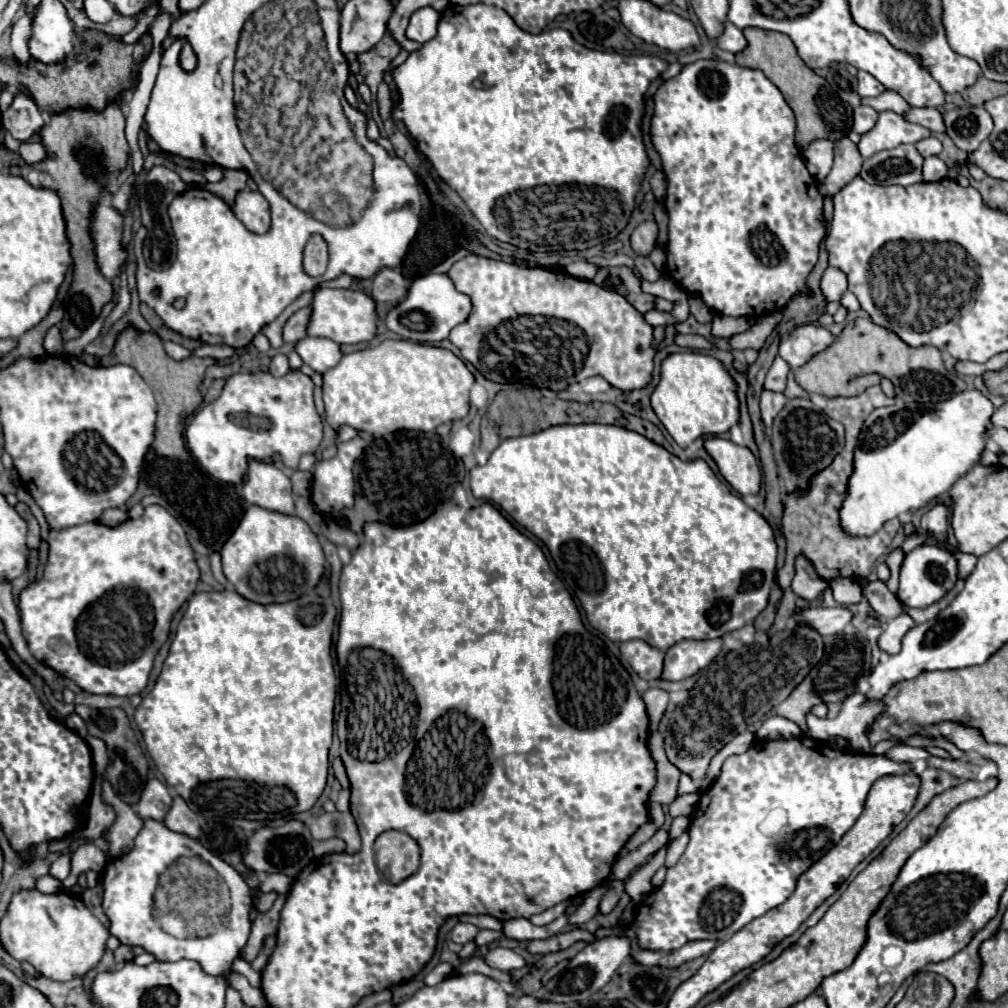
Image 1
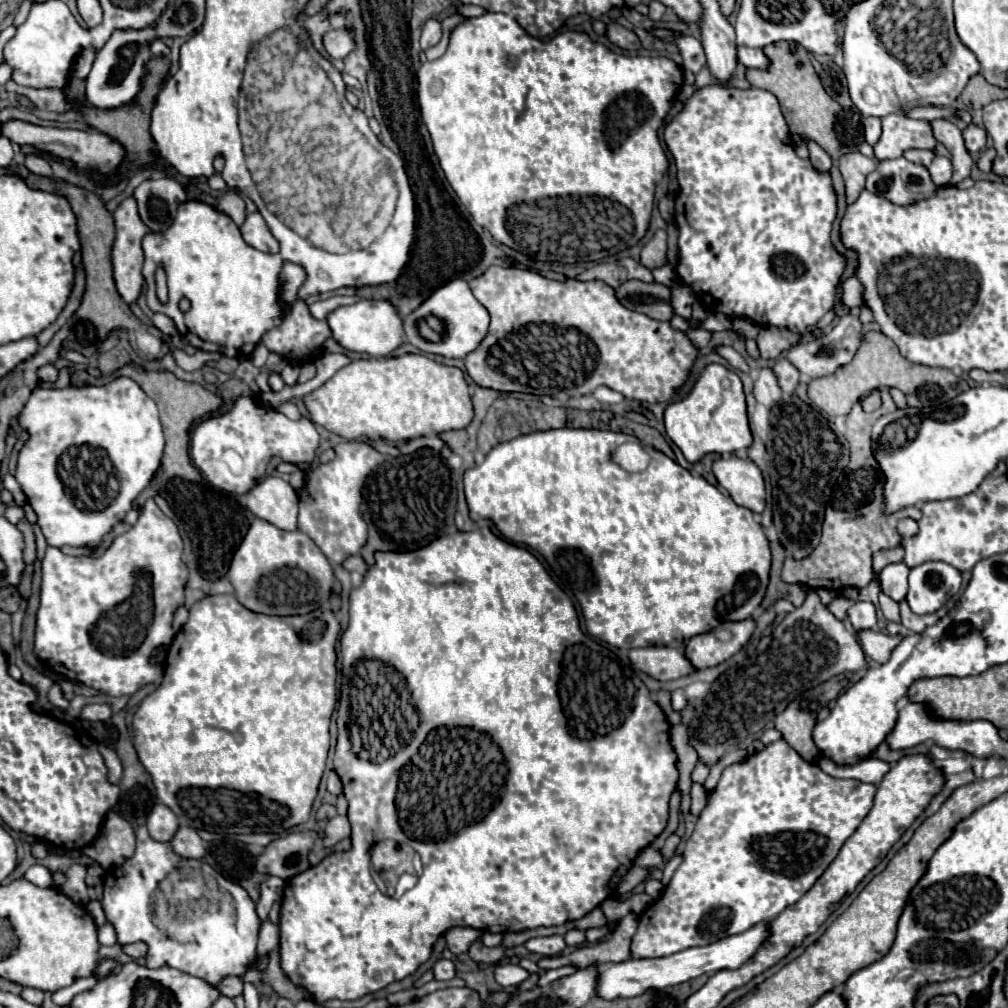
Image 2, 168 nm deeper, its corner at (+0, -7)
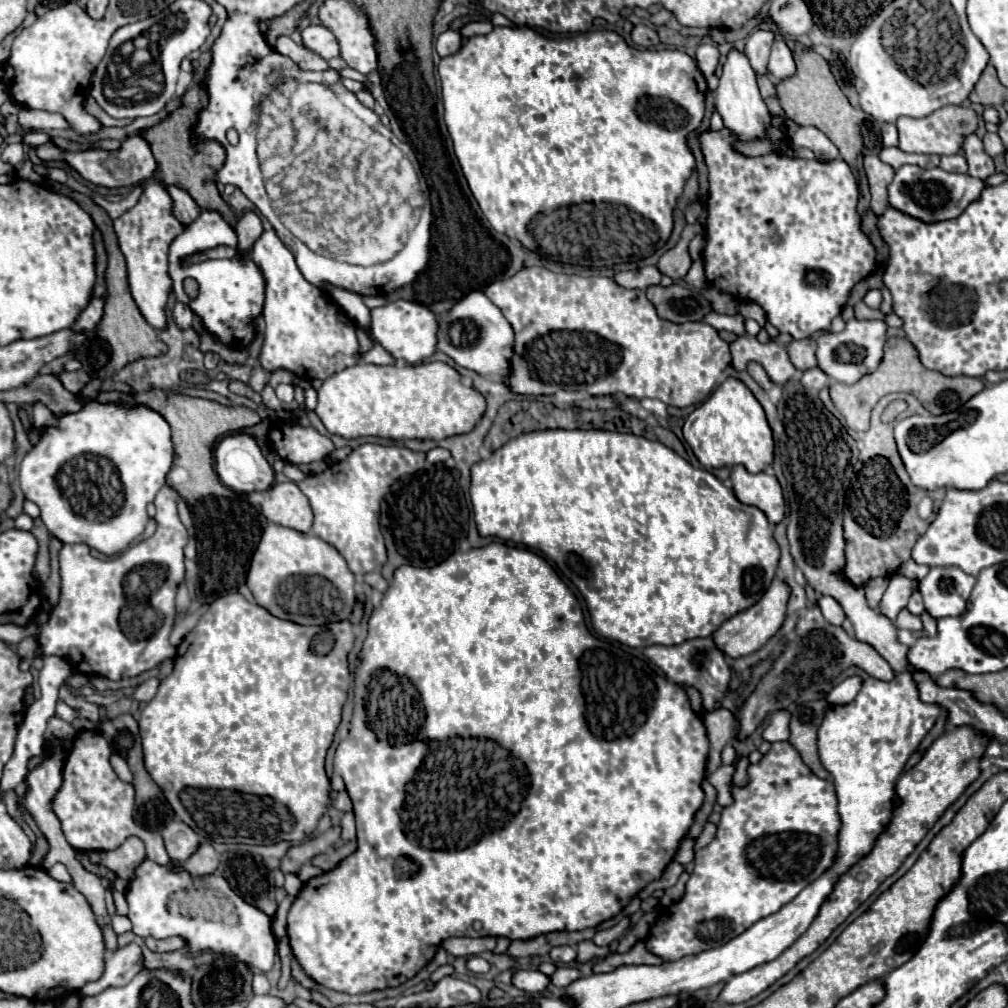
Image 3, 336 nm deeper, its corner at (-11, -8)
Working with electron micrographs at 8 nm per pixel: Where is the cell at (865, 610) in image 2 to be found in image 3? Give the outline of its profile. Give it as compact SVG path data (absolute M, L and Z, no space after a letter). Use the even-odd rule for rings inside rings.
M899 573L893 575L893 583L891 583L889 589L885 591L879 611L893 621L893 619L897 617L897 613L907 605L909 597L917 591L917 587L919 587L919 581L917 581L917 579L903 577L903 575L899 575Z

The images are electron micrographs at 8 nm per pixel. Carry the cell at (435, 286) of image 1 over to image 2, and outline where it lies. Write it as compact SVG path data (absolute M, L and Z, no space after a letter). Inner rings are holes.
M450 280L448 284L436 288L412 314L404 316L404 320L402 320L406 342L414 344L422 352L440 354L440 356L446 356L446 358L464 358L468 352L472 352L476 348L476 344L480 344L480 340L486 336L488 322L490 322L490 316L488 316L486 308L474 298L474 294L470 292L470 288L468 288L468 284L464 280ZM430 314L444 322L446 334L444 334L444 338L440 342L428 342L418 332L416 322L420 318L430 316Z

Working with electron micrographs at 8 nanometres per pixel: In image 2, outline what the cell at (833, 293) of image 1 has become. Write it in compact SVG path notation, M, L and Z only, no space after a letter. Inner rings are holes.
M852 276L848 280L842 282L842 304L846 304L848 308L860 306L862 300L862 284Z

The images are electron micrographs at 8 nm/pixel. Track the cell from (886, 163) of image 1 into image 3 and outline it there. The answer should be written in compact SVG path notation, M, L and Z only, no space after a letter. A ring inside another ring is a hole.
M903 165L895 173L893 183L889 185L889 205L923 223L937 223L937 221L959 217L969 203L979 199L983 189L985 189L985 183L971 175L947 173L939 167L921 169L917 165Z

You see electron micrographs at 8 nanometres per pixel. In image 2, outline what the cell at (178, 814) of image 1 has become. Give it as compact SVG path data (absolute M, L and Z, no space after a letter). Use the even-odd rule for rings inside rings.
M180 826L170 844L172 844L174 852L184 856L184 858L202 858L206 852L204 840L190 826Z

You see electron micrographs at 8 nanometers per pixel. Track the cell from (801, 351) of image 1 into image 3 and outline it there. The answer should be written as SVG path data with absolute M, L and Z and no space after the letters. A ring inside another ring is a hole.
M851 319L841 333L823 333L817 339L817 361L819 367L833 379L841 383L857 383L861 377L873 373L883 361L883 347L887 343L887 325L877 319Z

